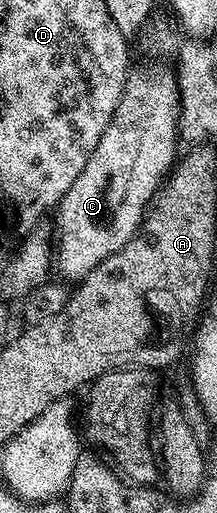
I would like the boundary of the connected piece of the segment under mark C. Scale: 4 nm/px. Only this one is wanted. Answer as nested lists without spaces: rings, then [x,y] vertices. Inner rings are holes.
[[[141,66],[130,69],[119,104],[111,116],[111,124],[103,128],[91,160],[83,164],[83,172],[75,176],[75,184],[57,203],[57,242],[55,238],[55,270],[66,283],[76,284],[87,277],[94,268],[103,264],[107,256],[122,250],[142,229],[143,219],[157,191],[175,164],[179,147],[181,121],[181,94],[177,90],[177,76],[165,66]]]

